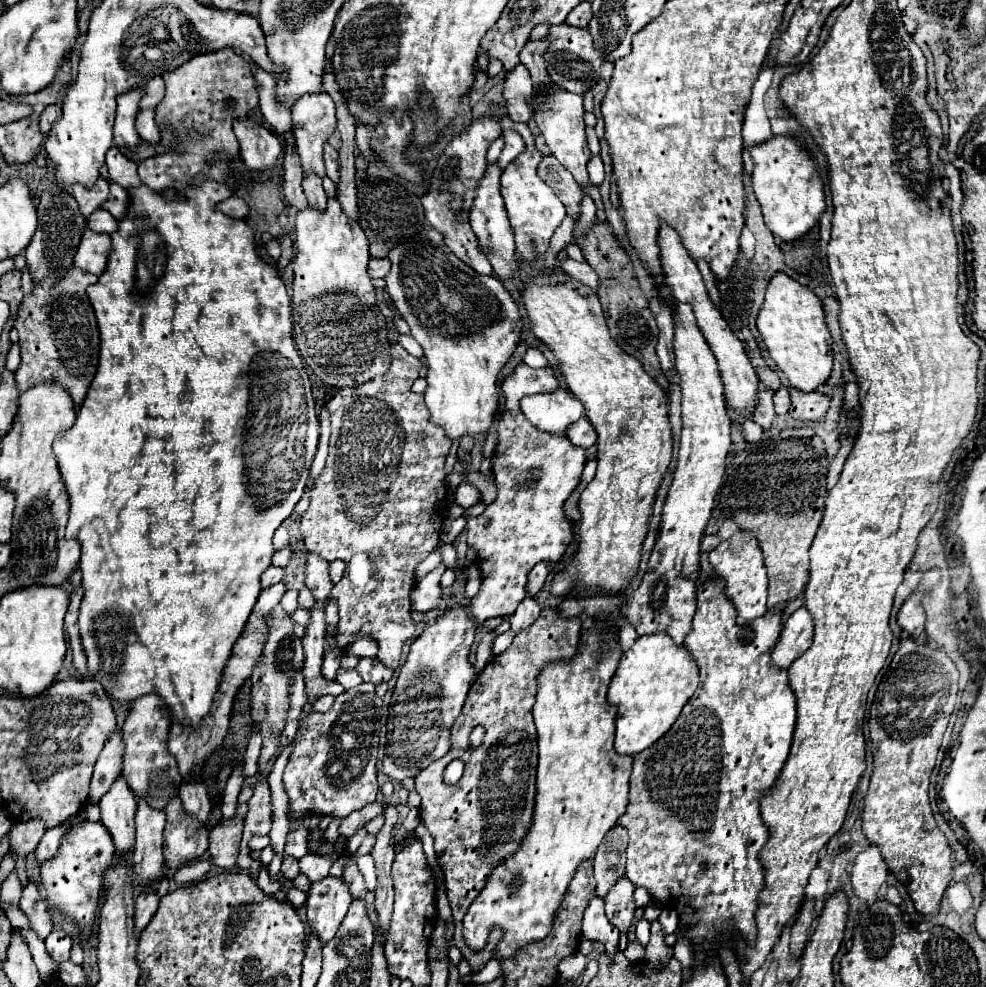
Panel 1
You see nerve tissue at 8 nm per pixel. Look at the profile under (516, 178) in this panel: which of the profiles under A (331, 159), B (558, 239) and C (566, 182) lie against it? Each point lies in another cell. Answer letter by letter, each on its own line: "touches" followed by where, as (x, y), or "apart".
A: apart
B: touches (554, 231)
C: touches (551, 187)

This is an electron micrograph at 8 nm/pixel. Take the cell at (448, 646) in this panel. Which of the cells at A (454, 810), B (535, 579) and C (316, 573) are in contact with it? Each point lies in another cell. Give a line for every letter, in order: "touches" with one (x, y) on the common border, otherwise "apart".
A: touches (450, 731)
B: apart
C: apart

